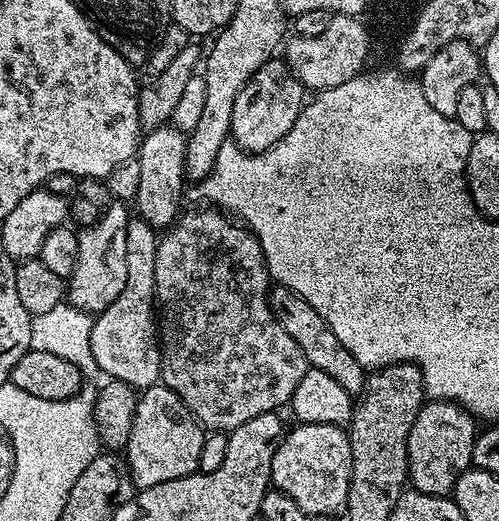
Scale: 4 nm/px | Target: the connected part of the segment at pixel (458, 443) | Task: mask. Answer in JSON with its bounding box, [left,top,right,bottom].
[407,400,479,497]

